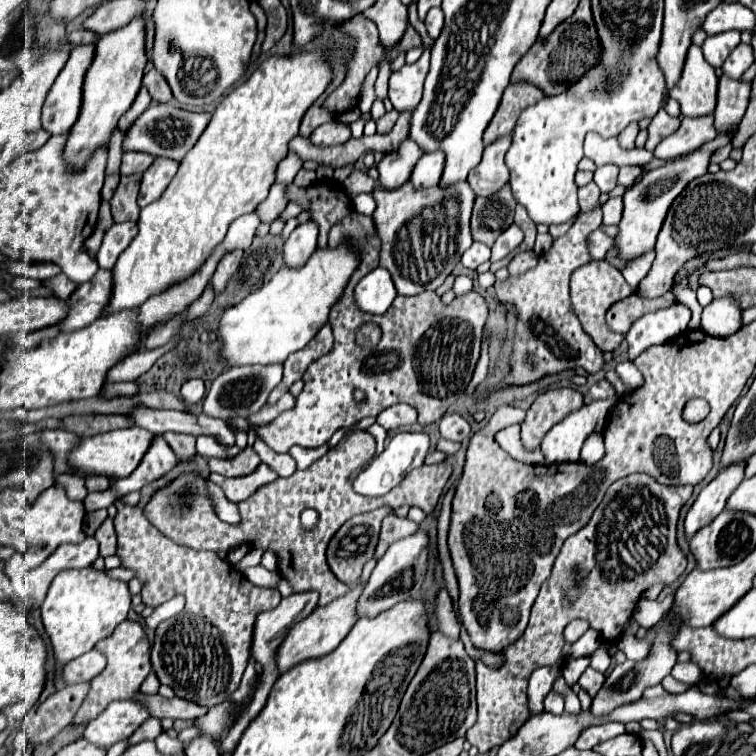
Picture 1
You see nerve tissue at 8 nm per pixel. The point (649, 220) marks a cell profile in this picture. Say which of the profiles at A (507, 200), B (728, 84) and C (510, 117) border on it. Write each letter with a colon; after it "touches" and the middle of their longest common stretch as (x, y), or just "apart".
A: apart
B: touches (727, 132)
C: apart

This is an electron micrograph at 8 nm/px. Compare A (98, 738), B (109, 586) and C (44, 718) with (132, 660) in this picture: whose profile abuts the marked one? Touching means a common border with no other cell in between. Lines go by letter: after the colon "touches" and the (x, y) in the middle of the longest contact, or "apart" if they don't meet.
A: touches (107, 706)
B: touches (110, 633)
C: touches (82, 702)

